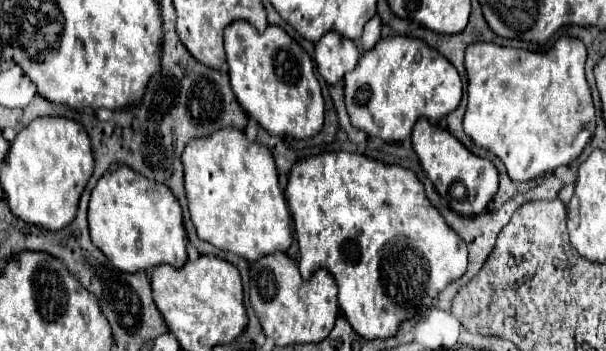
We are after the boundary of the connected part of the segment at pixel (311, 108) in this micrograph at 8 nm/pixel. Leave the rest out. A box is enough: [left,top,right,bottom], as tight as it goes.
[225,20,325,138]

